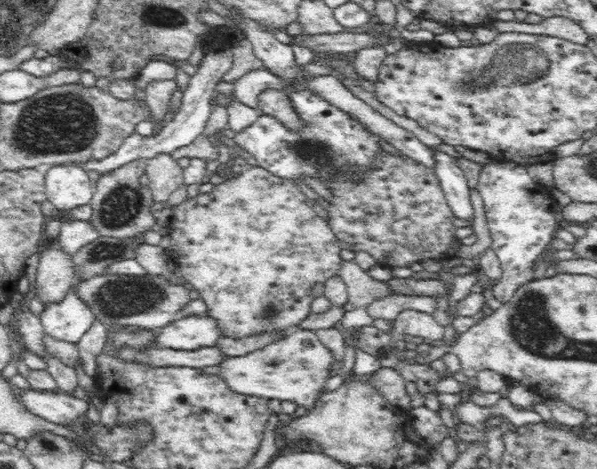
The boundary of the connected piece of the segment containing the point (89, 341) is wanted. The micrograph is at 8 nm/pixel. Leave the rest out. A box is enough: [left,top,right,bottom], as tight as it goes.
[76,319,107,378]

